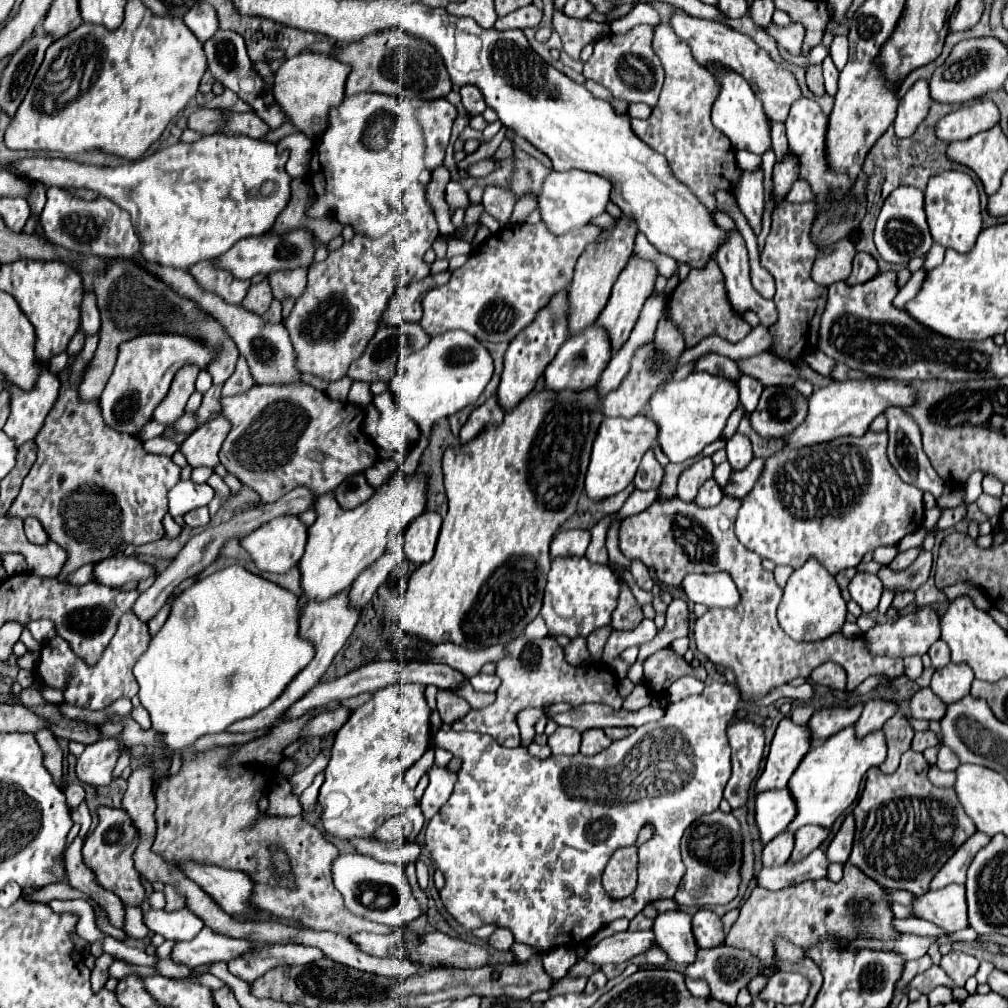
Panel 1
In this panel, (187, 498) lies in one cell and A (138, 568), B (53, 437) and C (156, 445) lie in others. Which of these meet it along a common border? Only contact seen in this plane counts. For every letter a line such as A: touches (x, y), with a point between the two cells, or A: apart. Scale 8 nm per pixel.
A: apart
B: touches (167, 495)
C: apart

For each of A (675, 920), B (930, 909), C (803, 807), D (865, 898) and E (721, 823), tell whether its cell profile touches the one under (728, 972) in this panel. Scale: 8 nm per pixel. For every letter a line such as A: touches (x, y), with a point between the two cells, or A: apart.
A: touches (695, 958)
B: apart
C: apart
D: touches (751, 952)
E: apart

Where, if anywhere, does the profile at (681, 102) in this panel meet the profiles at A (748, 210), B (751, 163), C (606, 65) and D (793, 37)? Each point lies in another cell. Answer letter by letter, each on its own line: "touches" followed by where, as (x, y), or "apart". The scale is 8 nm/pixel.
A: touches (739, 183)
B: touches (736, 161)
C: touches (661, 64)
D: apart

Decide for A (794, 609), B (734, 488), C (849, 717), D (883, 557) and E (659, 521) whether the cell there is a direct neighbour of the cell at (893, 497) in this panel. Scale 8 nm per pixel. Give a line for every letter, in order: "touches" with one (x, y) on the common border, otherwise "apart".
A: touches (818, 563)
B: touches (756, 480)
C: apart
D: touches (884, 546)
E: touches (738, 538)

